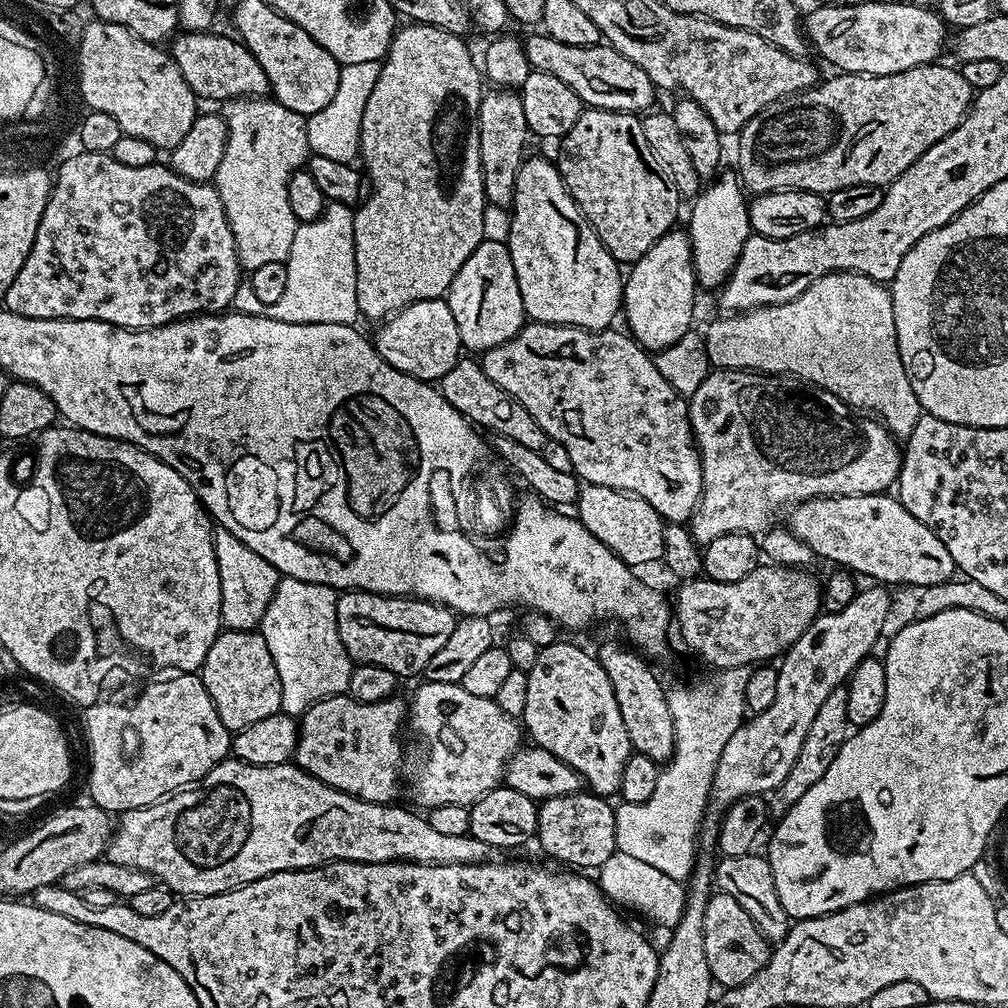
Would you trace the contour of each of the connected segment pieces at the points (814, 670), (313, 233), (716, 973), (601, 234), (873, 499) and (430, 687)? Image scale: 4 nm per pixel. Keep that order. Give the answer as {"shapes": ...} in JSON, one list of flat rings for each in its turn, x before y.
{"shapes":[[[868,586,865,590,857,591,856,597,850,602,848,606,843,607,838,613,828,613,816,617,812,625,804,631,793,644,788,647,787,652,783,653,782,659,778,664,778,694,774,694,774,703,770,705,770,710,762,710,755,713,751,718,745,719,744,723,740,725,738,730,734,730,733,736,730,737,730,742,726,742,726,750,722,750,722,758,718,758,718,766,714,770,714,778,712,779,712,792,708,795,708,804,704,814,704,823,700,825,700,834,698,837,698,848,701,853,708,852,711,848,717,847,720,838,720,821,725,812,734,802,738,802,747,796,764,796,771,794,775,788,783,782,786,774,790,774,790,766,794,766,794,758,798,758,798,750,802,750,802,742,806,742,806,730,810,730,810,722,814,722,815,716,818,714,818,709,822,707,822,702,826,702,826,697,830,694,830,690,841,687,847,681,848,677,852,675,852,671,858,666,858,662,862,662,866,657,873,655,876,643,880,640,880,635,884,632,884,623,888,620,888,611,892,608,892,600,888,597,889,589,884,586]],[[329,203,317,220,301,223,294,234,294,246,290,246,286,263,286,290,278,302,260,305,251,283,241,282,231,307,238,312,259,313,291,324,355,325,361,319,356,293,354,212,349,205]],[[721,891,713,894,706,906,704,953,713,981,721,989,737,988,750,982,750,978,754,978,754,974,758,974,758,970,762,970,772,958,770,942,760,933,758,926,754,926,754,918,750,918,730,894]],[[588,108,581,111,578,122,574,122,559,144,558,167,568,193,608,253,621,265,635,265,658,238,677,227,680,191,670,182,660,160,654,158,639,115]],[[881,494,878,496,819,496,817,500,805,500,803,504,795,505,791,509,792,517,786,521,787,527,802,542,806,542,806,546,810,546,815,557,829,560,832,566,839,566,841,569,847,569,853,574,861,572,864,576,869,576,869,581,879,582,884,586,893,586,892,584,913,584,916,590,923,590,932,587,935,584,946,583,951,581,957,575,958,569,954,558,950,558,950,550,946,550,946,546,942,546,942,542,938,538,938,534,934,534,922,522,918,522,918,518,914,518,914,514,910,514,910,510,906,510,906,506,900,504,899,499,892,494]],[[424,682,421,685,412,696,412,704,410,700,406,708,407,723,410,728,412,724,417,738,424,743,424,761,412,776,412,796,417,804,415,807,420,810,438,806,462,806,469,809,483,796,490,794,490,790,501,787,508,759,522,747,521,725,517,717,506,714,506,710,498,707,495,699,478,698,478,694,470,694,470,690,463,688,460,683]]]}

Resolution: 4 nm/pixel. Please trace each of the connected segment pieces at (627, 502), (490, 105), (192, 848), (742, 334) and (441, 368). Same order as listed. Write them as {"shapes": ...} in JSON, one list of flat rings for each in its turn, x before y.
{"shapes":[[[584,484,575,502,574,512,582,526,586,526,586,530,598,538,598,542,605,544,629,566,652,564,655,560,657,563,661,559,666,521,658,514,658,510,654,510,654,506,650,506,650,502,626,492,610,490,609,486]],[[498,87,485,91,478,110,478,134,484,175,484,199,491,207,493,204,496,208,511,209,518,170,526,159,524,147,530,141,526,110,522,110,519,91]],[[225,758,212,767,204,775,204,779,195,786,182,788,178,792,173,792,171,796,145,808,135,808,129,812,119,813,114,824,112,838,108,841,106,858,118,866,146,870,146,874,150,874,153,881,159,882,180,898,213,896,219,892,229,892,231,888,241,888,243,884,249,884,258,878,266,878,275,872,319,868,322,864,331,864,333,860,353,860,363,864,390,862,391,860,409,860,415,864,482,864,493,859,494,850,490,846,486,846,486,842,478,842,478,838,474,838,471,834,467,836,441,834,438,830,434,830,434,826,430,826,430,822,419,811,413,810,411,807,409,807,410,809,399,808,398,805,399,803,396,802,390,804,366,802,362,798,351,796,342,790,334,790,323,784,318,778,314,778,309,772,304,772,301,768,296,767,292,762,274,766,254,766,235,758]],[[831,272,822,278,818,278,798,298,794,298,785,304,765,304,762,308,751,308,749,312,728,314,725,320,716,320,709,326,708,332,703,333,708,363,713,369,734,368,737,370,751,370,765,374,787,374,799,376,801,380,807,380,809,384,815,384,817,388,825,388,827,392,833,392,835,396,845,404,856,410,863,410,868,414,875,414,888,427,888,431,897,438,906,438,914,430,922,409,914,390,910,386,910,378,902,366,902,358,896,341,894,330,894,306,892,305,891,291,881,281,872,280,863,276,860,272]],[[447,299,423,300,388,317,379,325,374,335,374,343,378,354,394,370,402,370,402,374,410,374,419,380,438,382,461,359,462,345,458,334,458,322,454,322,454,314,450,314]]]}

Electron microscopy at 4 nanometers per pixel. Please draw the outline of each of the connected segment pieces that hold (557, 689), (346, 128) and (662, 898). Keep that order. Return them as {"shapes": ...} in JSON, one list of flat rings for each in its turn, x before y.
{"shapes":[[[557,642,537,651,534,666,527,674,526,710,522,724,527,735,528,732,532,735,531,743,537,748,550,750,550,754,562,758,562,762,566,762,566,766,570,766,578,773,581,781,595,795,605,798,615,797,620,791,622,769,633,751,630,738,626,734,626,725,622,723,622,710,618,710,610,678,606,670,602,670,600,661,591,651,587,652,576,644]],[[355,58,349,59,349,64,345,63,340,69,340,81,338,82,338,90,334,90,334,98,330,98,330,106,322,106,322,110,318,110,313,116,307,117,306,123,308,126,308,146,315,155,322,158,334,158,334,162,342,162,347,164,357,159,360,150,360,131,362,130,362,110,366,106,366,98,370,98,370,90,374,90,374,82,378,82,378,74,380,73,381,61,362,62]],[[616,851,610,854,610,858,606,858,606,862,602,862,598,876,600,876,598,887,609,901,617,905,625,904,626,907,641,912,646,919,653,920,656,924,665,924,665,929,668,930,675,928,676,923,682,918,685,885,681,881,670,878,670,874,662,874,662,870,657,870,656,867,641,862,630,854]]]}

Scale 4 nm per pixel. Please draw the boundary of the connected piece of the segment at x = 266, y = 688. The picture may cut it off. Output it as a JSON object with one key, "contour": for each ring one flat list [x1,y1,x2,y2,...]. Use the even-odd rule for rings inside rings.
{"contour":[[221,631,198,675,214,702,214,710,218,710,218,718,222,718,222,726,226,726,229,733,241,732,246,726,281,711,282,682,278,678,278,666,274,666,270,646,266,646,259,631]]}

